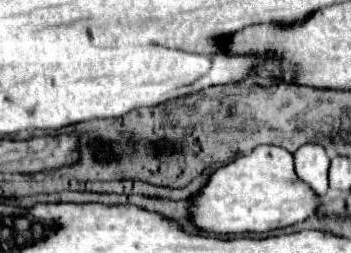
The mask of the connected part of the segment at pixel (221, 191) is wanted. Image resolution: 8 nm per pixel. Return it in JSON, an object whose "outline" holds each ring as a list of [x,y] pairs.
{"outline":[[[258,145],[248,155],[216,169],[206,185],[190,197],[192,225],[202,233],[240,235],[266,233],[308,219],[316,209],[318,197],[304,185],[294,171],[294,157],[274,145]]]}

